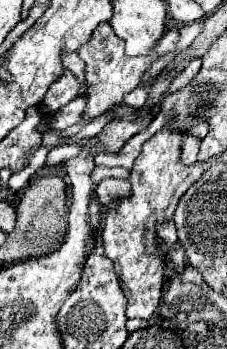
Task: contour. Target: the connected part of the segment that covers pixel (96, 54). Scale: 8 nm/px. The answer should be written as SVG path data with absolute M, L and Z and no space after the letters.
M105 22L99 24L93 30L93 36L81 46L81 50L77 50L77 54L81 56L81 60L85 62L85 84L87 84L87 108L85 108L85 118L97 118L103 112L107 112L111 106L121 104L123 98L141 82L143 74L151 68L151 64L159 58L165 56L167 52L173 52L179 40L179 28L169 28L165 30L165 34L157 40L155 48L151 54L147 56L127 56L123 50L123 42L121 38L117 38L117 34L113 34L113 28Z

